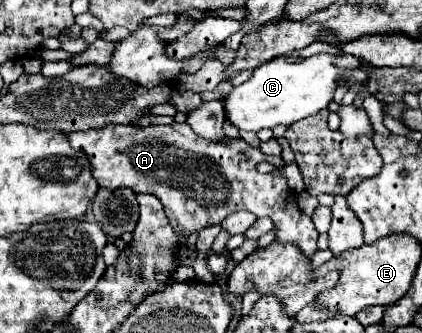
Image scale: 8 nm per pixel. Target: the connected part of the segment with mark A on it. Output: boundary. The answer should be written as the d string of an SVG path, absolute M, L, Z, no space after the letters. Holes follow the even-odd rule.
M170 123L170 125L148 125L148 127L134 127L134 125L106 125L102 129L88 129L88 131L74 131L66 135L70 145L82 153L88 155L92 177L96 183L104 189L118 189L128 187L134 193L152 193L156 195L166 211L166 217L172 225L172 229L188 237L196 231L202 231L210 225L220 225L228 215L236 211L250 211L258 217L266 215L272 219L276 229L276 241L280 243L292 243L296 245L308 259L314 255L318 231L312 223L312 219L300 211L296 203L294 191L290 191L286 177L284 177L284 161L282 157L270 157L264 155L260 149L250 147L244 139L230 139L230 143L214 143L208 139L198 137L188 123ZM260 161L272 163L276 169L274 173L260 175L256 171L256 165Z

